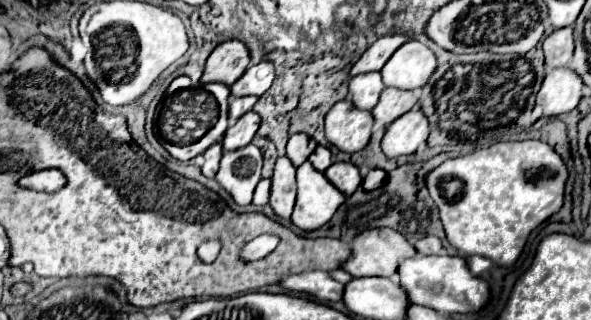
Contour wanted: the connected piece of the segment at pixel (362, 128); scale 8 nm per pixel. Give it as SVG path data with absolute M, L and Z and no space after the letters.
M350 100L336 102L326 114L326 140L342 152L358 152L372 136L372 122L372 114L358 110Z

